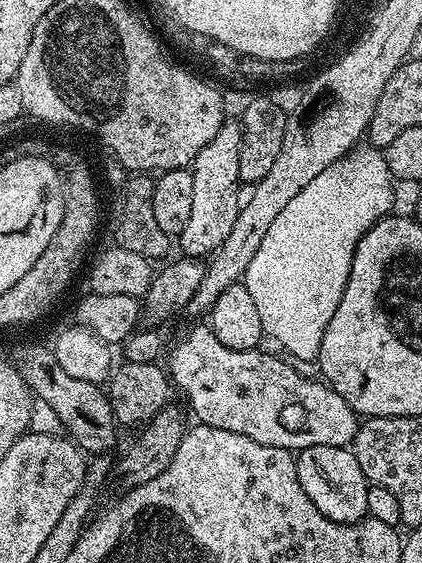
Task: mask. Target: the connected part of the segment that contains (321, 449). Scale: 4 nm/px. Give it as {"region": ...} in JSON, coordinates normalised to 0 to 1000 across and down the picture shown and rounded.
{"region":[[[739,792],[701,808],[709,860],[737,881],[737,895],[796,927],[853,927],[874,911],[870,874],[879,861],[834,798],[815,792]]]}

